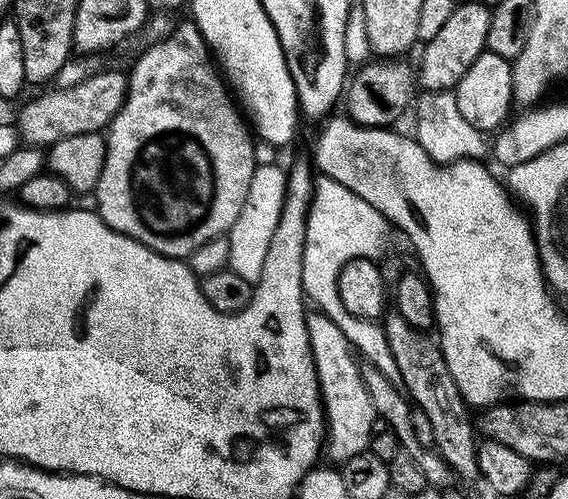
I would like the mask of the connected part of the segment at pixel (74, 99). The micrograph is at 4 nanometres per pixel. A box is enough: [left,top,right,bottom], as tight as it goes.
[16,67,128,147]

